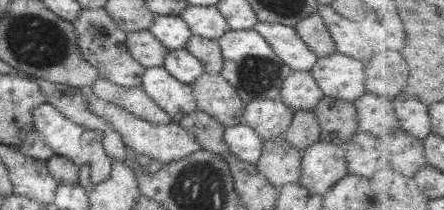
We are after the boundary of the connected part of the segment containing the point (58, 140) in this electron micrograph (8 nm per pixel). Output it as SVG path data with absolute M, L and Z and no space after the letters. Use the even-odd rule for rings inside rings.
M47 102L35 107L32 125L35 127L35 131L43 137L42 141L45 145L51 147L53 153L67 158L71 163L79 167L88 164L90 167L89 181L103 182L104 179L107 179L112 160L104 154L101 146L101 136L99 136L97 130L87 130L72 123Z

